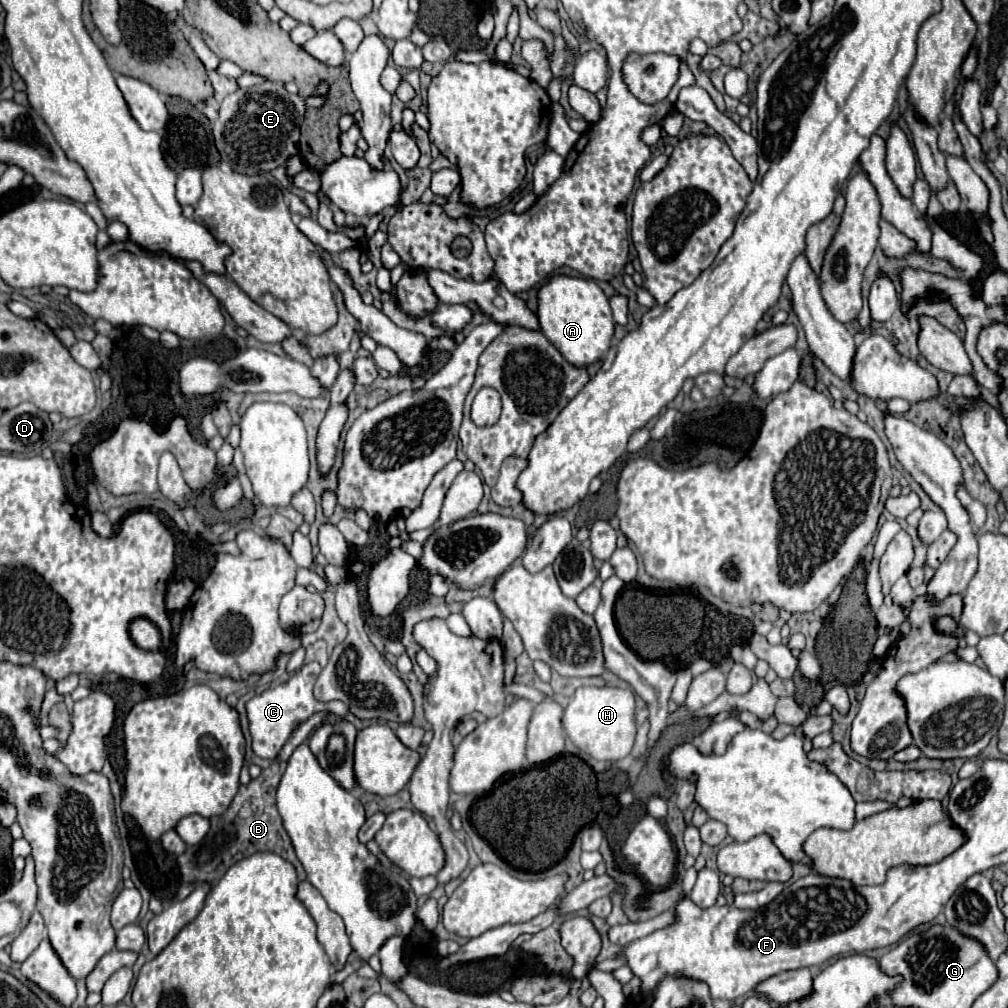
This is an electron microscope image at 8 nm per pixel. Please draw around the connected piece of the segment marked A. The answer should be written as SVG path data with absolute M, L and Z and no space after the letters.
M553 275L541 289L539 289L539 305L537 317L543 335L563 353L563 357L579 367L591 365L601 359L613 339L613 317L607 295L601 287L591 279L581 277L567 277L567 275Z

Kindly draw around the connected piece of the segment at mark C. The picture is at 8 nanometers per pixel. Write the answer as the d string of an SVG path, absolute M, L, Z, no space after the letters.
M317 661L303 665L297 673L293 673L289 677L289 681L271 687L267 691L263 691L261 695L255 695L249 703L247 703L247 717L249 717L249 731L251 731L251 747L253 753L261 759L275 759L279 755L279 751L283 749L283 745L287 743L287 739L291 737L291 733L303 723L307 721L313 713L319 711L329 711L335 713L337 717L345 717L349 713L347 705L343 705L341 701L331 701L331 703L321 703L313 697L313 685L317 675L321 673L321 665Z

